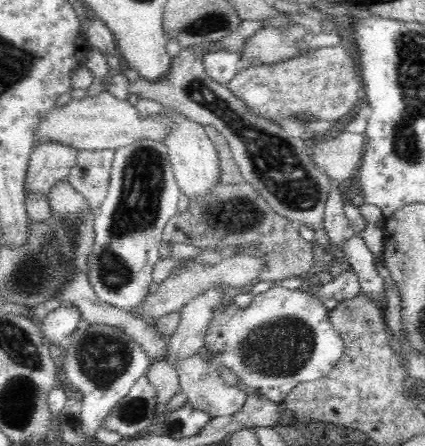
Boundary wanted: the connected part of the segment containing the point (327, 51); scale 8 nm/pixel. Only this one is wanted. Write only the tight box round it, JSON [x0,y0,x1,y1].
[228,43,365,125]

